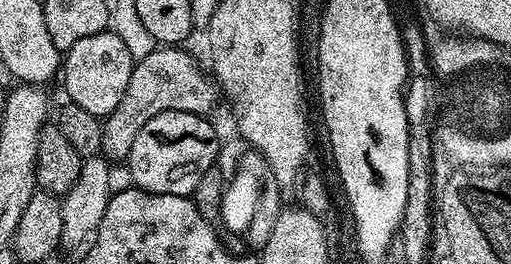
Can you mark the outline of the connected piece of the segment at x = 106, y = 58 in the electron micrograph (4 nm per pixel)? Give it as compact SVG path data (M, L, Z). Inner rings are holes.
M112 31L88 35L86 39L73 43L73 47L62 54L61 80L67 92L66 100L89 111L89 115L106 119L117 107L117 103L121 103L129 87L129 75L133 75L135 62L124 40Z

